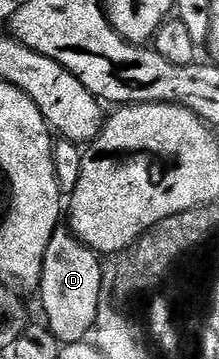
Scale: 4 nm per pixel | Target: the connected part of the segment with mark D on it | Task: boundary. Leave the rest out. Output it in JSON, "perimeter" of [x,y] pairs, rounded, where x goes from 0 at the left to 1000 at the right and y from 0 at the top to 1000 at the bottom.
{"perimeter":[[[274,635],[205,691],[196,772],[169,816],[196,838],[205,905],[274,955],[374,953],[429,922],[452,844],[475,838],[470,741],[457,710],[411,696],[320,638]]]}

